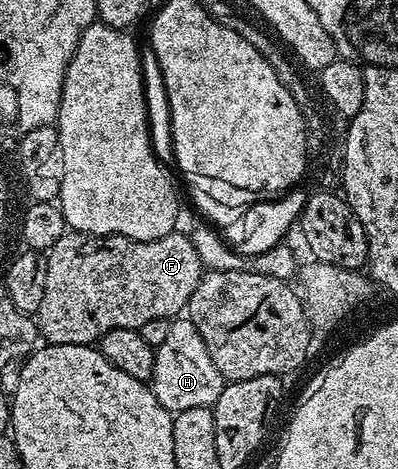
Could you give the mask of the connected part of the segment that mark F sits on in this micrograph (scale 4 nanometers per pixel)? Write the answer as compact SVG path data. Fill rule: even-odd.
M68 231L61 235L61 239L57 239L57 243L53 243L53 247L46 254L47 270L45 271L45 296L41 298L41 307L37 314L37 333L42 340L48 345L89 345L94 346L100 337L103 337L109 331L114 329L137 329L145 323L149 323L149 319L175 319L186 310L187 305L191 302L193 291L197 287L197 283L204 275L205 268L198 258L194 243L186 232L176 231L165 235L159 241L134 241L128 237L94 237L92 233L77 233Z

